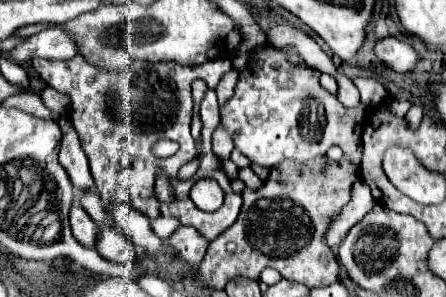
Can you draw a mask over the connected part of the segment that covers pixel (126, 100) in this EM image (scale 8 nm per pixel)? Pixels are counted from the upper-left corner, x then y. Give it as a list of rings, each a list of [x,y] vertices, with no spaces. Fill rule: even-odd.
[[[33,58],[31,66],[35,72],[43,78],[43,82],[63,94],[69,96],[71,100],[71,122],[79,134],[81,148],[89,158],[89,168],[91,176],[95,180],[95,188],[103,200],[119,200],[125,204],[135,206],[149,218],[159,218],[159,216],[175,216],[181,220],[181,224],[193,224],[205,238],[215,240],[223,230],[227,230],[239,216],[243,198],[241,194],[231,190],[231,180],[225,174],[221,160],[213,154],[211,150],[211,134],[219,124],[219,104],[215,96],[215,86],[221,82],[221,76],[233,70],[231,60],[227,58],[217,58],[209,60],[209,64],[199,64],[199,66],[179,66],[175,62],[137,62],[133,64],[131,70],[117,72],[117,70],[105,70],[97,68],[95,64],[83,60],[83,58],[73,58],[67,62],[61,60],[43,60],[43,58]],[[189,74],[191,82],[195,78],[203,78],[209,84],[209,92],[205,94],[205,100],[201,102],[201,120],[203,120],[203,150],[201,150],[201,162],[197,170],[197,180],[199,178],[215,178],[219,180],[225,201],[217,212],[201,212],[189,198],[189,190],[193,186],[191,180],[181,180],[179,178],[179,168],[187,162],[191,162],[197,156],[195,142],[189,132],[191,124],[191,110],[193,110],[193,100],[191,100],[191,90],[189,90]],[[169,138],[179,142],[179,152],[169,158],[155,158],[153,156],[153,146],[157,140]],[[157,166],[165,168],[175,192],[177,192],[177,202],[175,204],[159,204],[153,196],[153,182],[155,182],[155,170]]]

